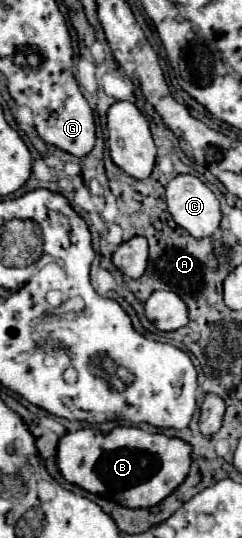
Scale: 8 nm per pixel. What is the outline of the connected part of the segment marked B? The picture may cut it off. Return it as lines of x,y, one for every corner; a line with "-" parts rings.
118,426
106,436
98,430
82,428
78,432
68,432
58,444
58,468
68,482
128,508
160,504
184,482
190,462
192,446
188,442
132,426

